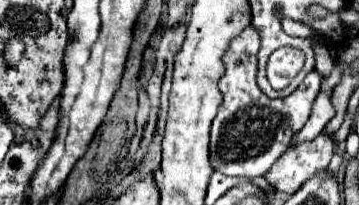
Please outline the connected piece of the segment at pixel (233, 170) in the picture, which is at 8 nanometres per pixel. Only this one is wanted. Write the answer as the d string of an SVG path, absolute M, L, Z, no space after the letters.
M248 25L236 39L230 41L230 47L222 57L226 73L218 85L224 101L212 121L210 165L214 171L230 177L250 179L266 175L274 161L278 161L278 153L284 153L284 127L302 127L308 121L312 103L320 91L320 81L306 79L288 97L266 97L256 83L258 49L258 33L254 33L252 25Z

